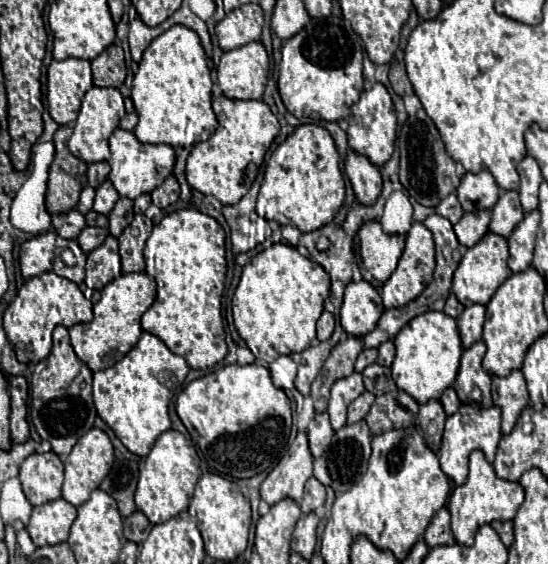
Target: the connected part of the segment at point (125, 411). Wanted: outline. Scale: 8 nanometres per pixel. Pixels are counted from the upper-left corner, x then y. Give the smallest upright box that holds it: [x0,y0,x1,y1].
[94,332,186,456]

